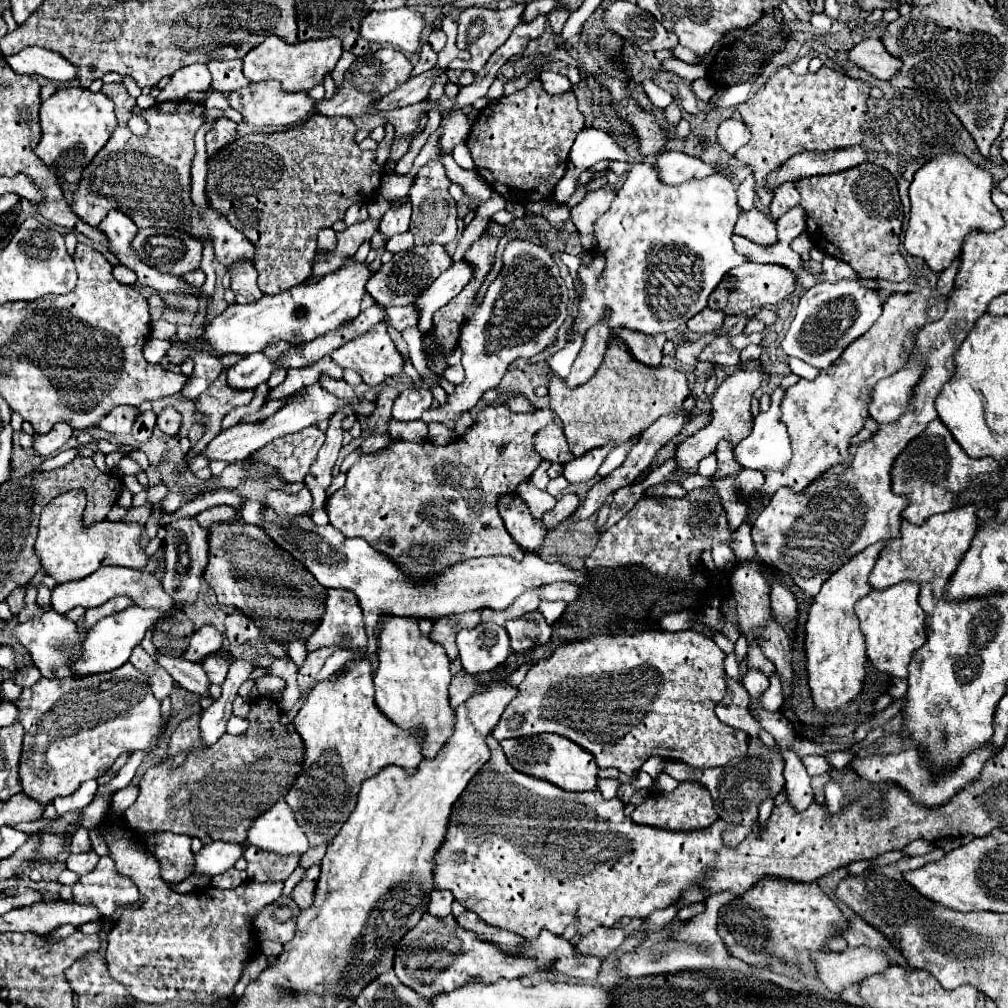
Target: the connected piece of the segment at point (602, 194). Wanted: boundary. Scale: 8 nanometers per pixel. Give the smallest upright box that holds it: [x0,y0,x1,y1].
[571,189,617,251]

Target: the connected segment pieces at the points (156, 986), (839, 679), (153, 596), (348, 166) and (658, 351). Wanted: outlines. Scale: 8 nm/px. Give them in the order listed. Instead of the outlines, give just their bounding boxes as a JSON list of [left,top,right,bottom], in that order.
[[102,825,283,1003],[805,543,885,711],[51,567,175,613],[207,113,381,295],[615,329,667,365]]

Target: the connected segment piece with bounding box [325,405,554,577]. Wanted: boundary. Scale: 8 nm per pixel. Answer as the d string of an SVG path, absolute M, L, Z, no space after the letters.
M487 405L477 413L473 427L465 435L443 447L431 441L413 443L397 439L391 447L363 455L359 463L347 471L347 483L327 499L325 511L329 521L347 537L363 537L371 547L395 559L395 563L413 577L433 575L455 561L471 557L511 555L519 559L521 551L503 527L497 499L515 493L517 485L527 481L543 463L543 457L533 449L533 437L553 423L550 409L513 413L507 405Z

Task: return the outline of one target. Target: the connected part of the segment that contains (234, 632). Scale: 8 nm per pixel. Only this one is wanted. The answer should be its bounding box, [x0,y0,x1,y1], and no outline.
[225,611,261,645]

